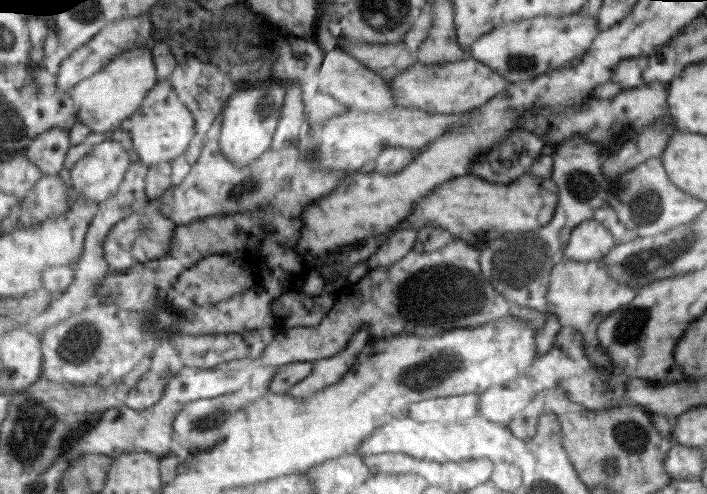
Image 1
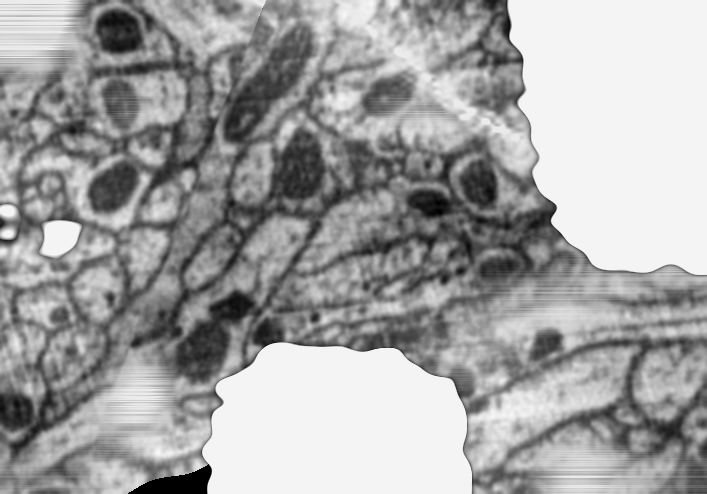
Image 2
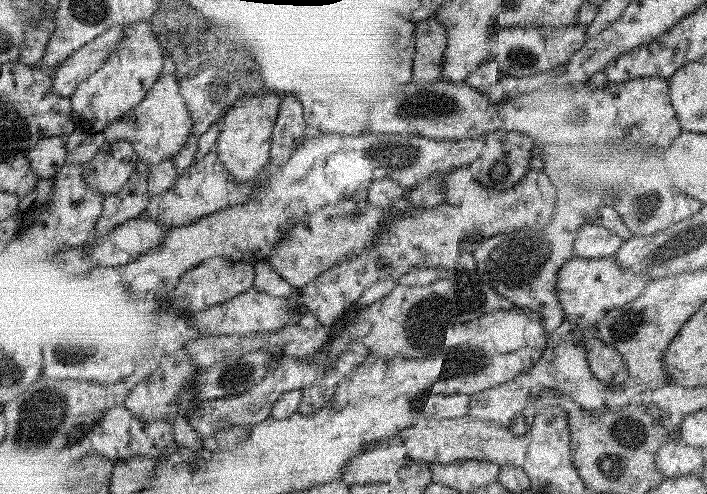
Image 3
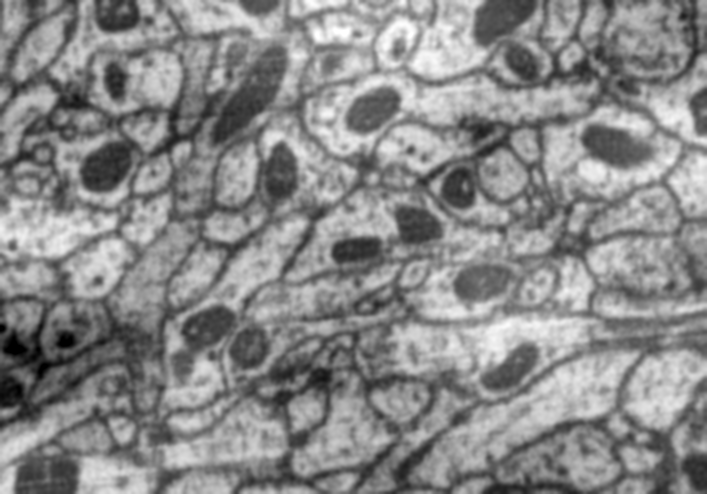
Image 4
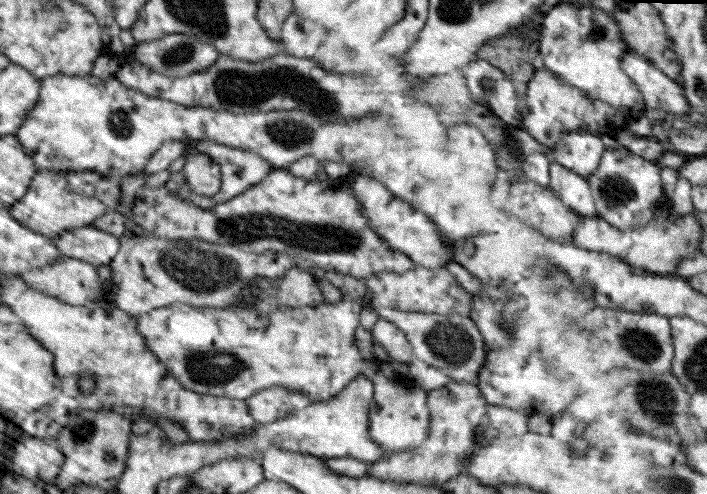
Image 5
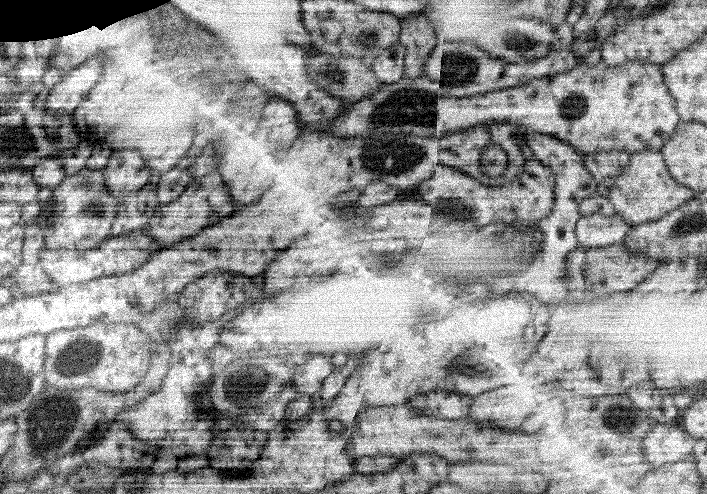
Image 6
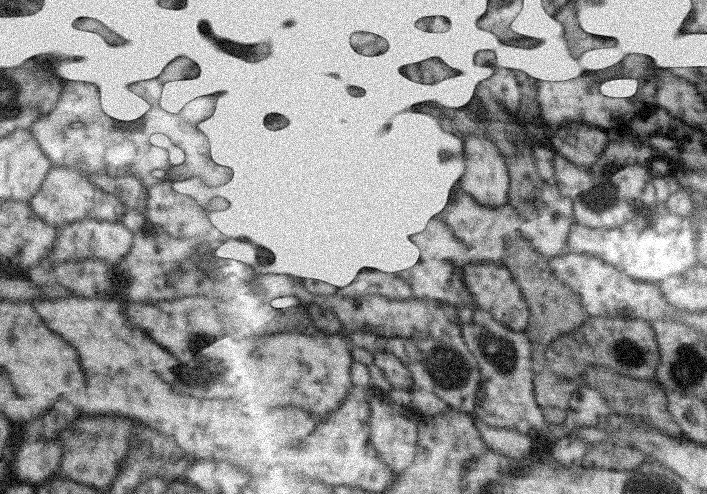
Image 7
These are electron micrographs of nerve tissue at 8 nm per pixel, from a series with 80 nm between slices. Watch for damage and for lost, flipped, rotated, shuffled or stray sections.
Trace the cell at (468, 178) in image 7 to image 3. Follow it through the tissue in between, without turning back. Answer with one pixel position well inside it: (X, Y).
(244, 146)

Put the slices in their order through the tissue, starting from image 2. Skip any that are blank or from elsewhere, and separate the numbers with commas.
2, 4, 7, 5, 6, 3, 1

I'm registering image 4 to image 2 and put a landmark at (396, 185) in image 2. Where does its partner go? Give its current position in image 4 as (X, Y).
(378, 198)

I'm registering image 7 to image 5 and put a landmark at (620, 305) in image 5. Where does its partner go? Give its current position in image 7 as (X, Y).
(604, 311)

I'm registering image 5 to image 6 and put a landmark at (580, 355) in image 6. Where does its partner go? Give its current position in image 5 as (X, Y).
(118, 370)

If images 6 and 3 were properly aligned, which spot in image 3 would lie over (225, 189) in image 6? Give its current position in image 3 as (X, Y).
(219, 179)

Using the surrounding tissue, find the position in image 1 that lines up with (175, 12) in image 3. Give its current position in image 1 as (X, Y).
(175, 11)

